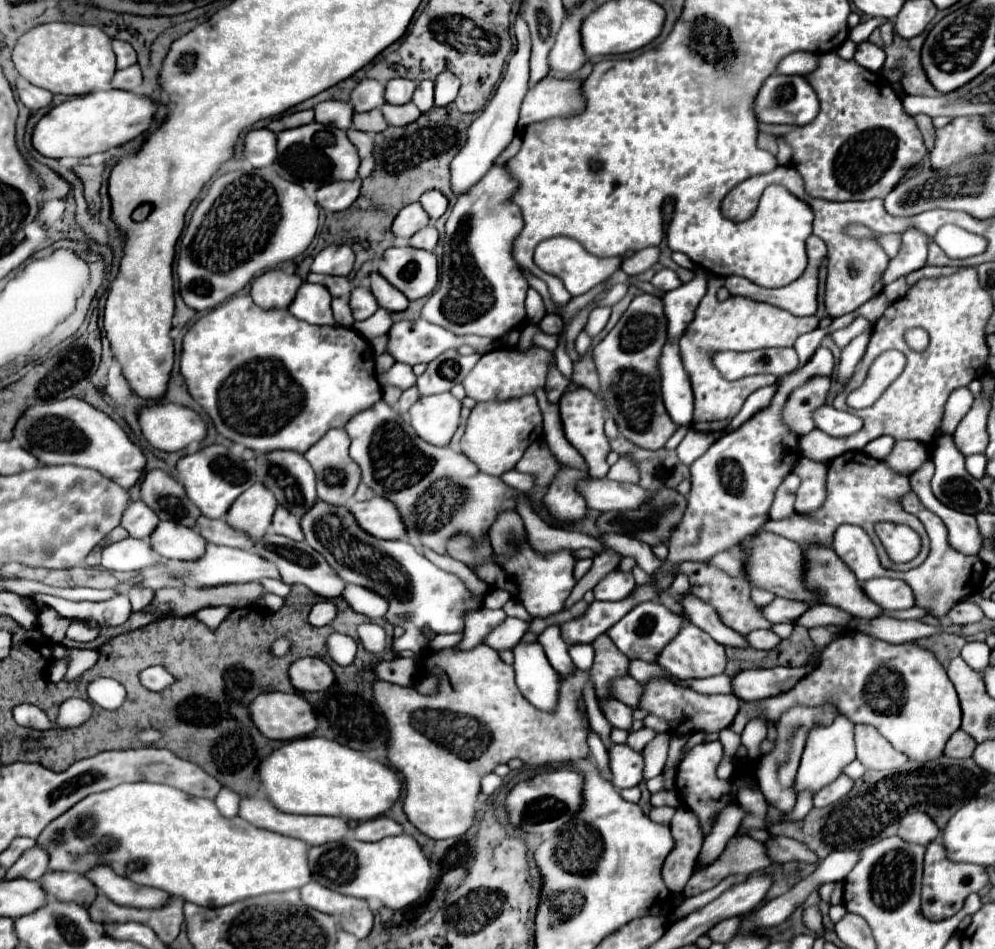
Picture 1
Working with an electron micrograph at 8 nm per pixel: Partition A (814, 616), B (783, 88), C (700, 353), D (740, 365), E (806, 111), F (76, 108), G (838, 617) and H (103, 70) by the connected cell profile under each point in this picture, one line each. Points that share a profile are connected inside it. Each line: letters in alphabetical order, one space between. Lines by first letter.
A G
B E
C
D
F
H

